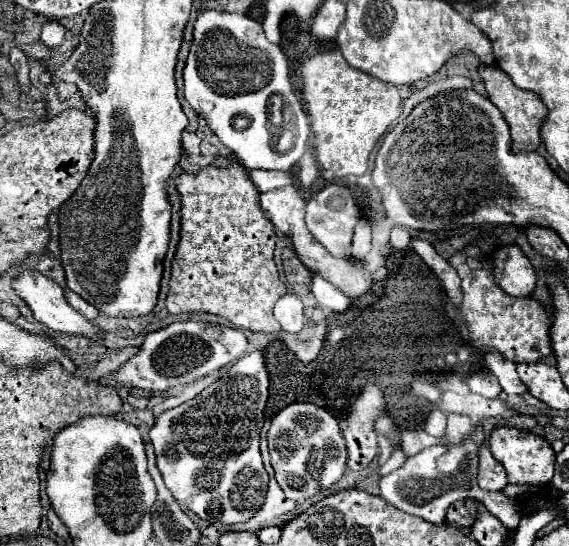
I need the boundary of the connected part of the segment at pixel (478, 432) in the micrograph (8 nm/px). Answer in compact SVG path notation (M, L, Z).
M476 424L472 428L472 432L454 446L430 446L414 456L410 456L402 468L394 470L392 474L384 476L380 480L380 496L384 500L388 500L390 504L394 504L396 508L420 516L430 524L442 526L446 522L446 510L450 504L454 504L456 500L462 498L474 498L480 500L486 510L496 516L506 528L516 528L520 518L522 518L522 510L518 506L518 502L506 498L504 494L496 494L496 492L488 492L476 486L476 474L478 474L478 452L480 446L486 442L484 436L484 426Z

